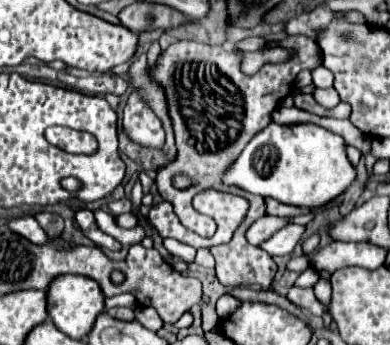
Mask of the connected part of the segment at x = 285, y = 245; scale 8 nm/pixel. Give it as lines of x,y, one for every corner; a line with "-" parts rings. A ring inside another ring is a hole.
288,224
288,226
280,228
278,232
274,232
268,240
264,240
264,242
260,244
260,248
266,250
270,256
290,254
290,252
294,250
294,246
300,242
302,232
304,232
304,226

